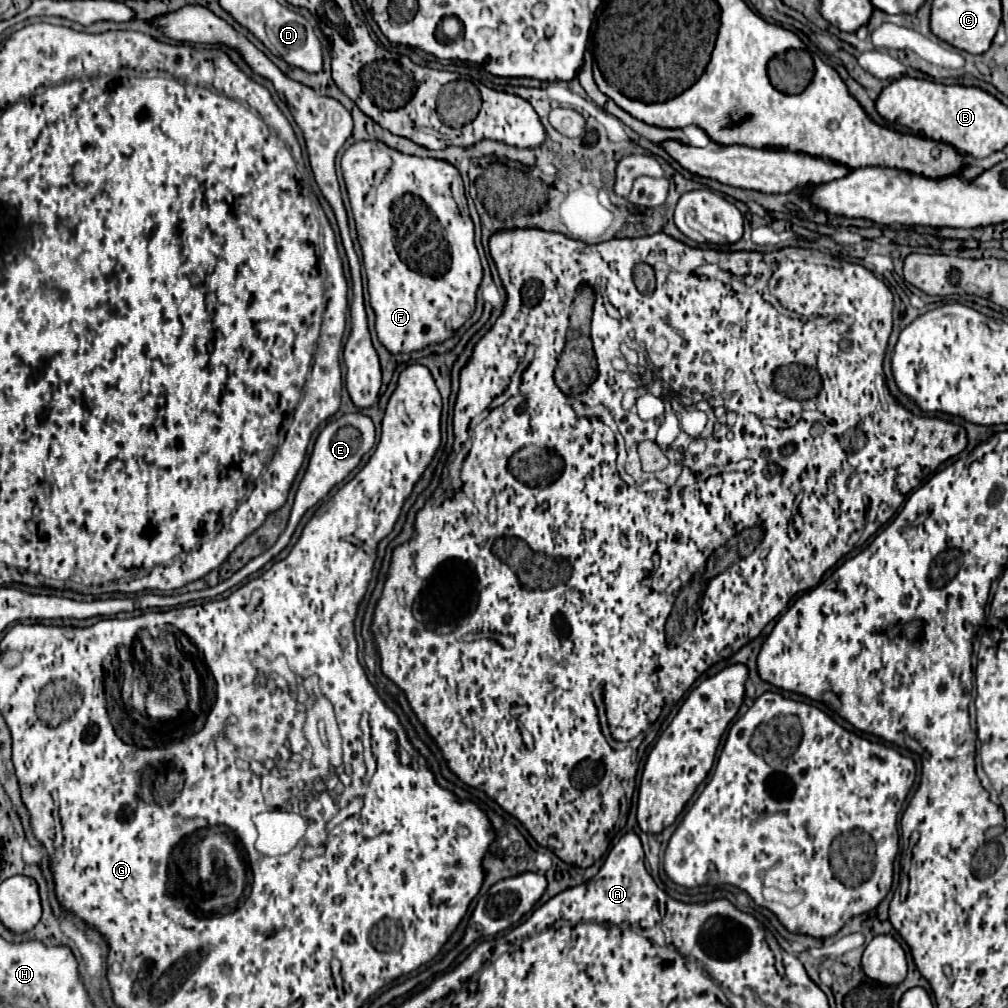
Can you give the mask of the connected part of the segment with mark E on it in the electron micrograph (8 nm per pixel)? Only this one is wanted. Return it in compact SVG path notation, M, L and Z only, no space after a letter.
M361 412L345 414L345 416L341 416L339 420L329 422L329 424L321 430L321 434L319 434L319 438L317 438L317 442L315 442L315 448L313 448L309 466L307 466L305 476L303 476L303 480L301 480L301 484L299 484L299 488L297 488L297 494L295 494L295 502L293 502L293 508L291 508L289 524L287 524L285 532L279 536L279 540L275 542L275 546L271 546L271 548L269 548L267 552L263 552L261 556L253 558L253 560L251 560L249 564L245 564L239 572L235 572L229 580L225 580L225 582L221 582L221 584L217 584L217 586L213 586L213 588L205 588L205 590L201 590L201 592L177 594L177 596L163 596L163 594L154 593L143 594L137 598L138 608L143 610L145 610L145 608L155 608L155 606L159 606L159 608L169 606L169 608L171 608L171 606L179 606L179 604L185 604L185 602L192 602L199 599L214 599L217 594L223 594L225 590L237 586L237 584L239 584L241 580L245 580L249 574L261 570L269 560L273 560L273 558L289 544L289 540L291 540L291 536L293 536L293 532L295 532L295 528L297 528L301 516L303 516L311 506L315 506L319 500L323 500L335 484L343 482L343 480L349 476L349 472L351 472L353 468L357 468L357 464L361 462L361 458L373 448L373 444L375 444L375 426L373 426L371 418L367 418L365 414L361 414Z

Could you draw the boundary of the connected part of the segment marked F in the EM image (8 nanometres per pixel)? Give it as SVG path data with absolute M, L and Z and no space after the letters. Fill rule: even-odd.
M357 142L351 148L347 148L347 152L343 154L341 170L349 192L351 212L357 224L359 244L363 250L369 304L375 312L375 330L379 342L391 354L419 352L429 344L445 342L475 312L475 294L483 278L481 260L475 248L475 228L469 216L463 180L457 168L443 160L401 154L381 142ZM417 272L421 276L431 276L431 278L441 278L445 272L447 274L445 280L419 280Z

